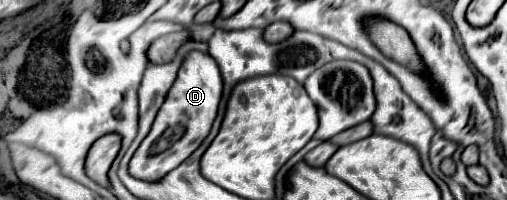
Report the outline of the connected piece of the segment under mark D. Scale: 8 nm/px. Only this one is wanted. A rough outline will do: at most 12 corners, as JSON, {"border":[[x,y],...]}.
{"border":[[209,53],[181,63],[129,173],[157,181],[209,135],[223,79]]}

